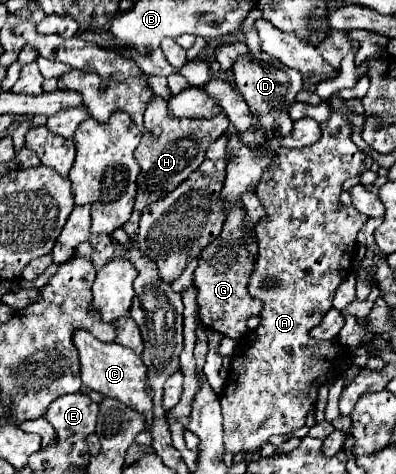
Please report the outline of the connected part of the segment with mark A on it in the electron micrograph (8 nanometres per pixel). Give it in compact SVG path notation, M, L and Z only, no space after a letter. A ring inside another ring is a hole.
M333 112L331 118L323 124L323 136L319 142L299 150L283 148L279 152L277 170L267 172L261 180L257 196L265 206L267 214L259 220L255 228L259 242L259 258L255 264L255 272L249 280L249 294L263 300L263 312L259 314L259 326L255 330L249 330L247 336L239 340L237 346L251 346L247 348L247 360L235 360L219 398L223 408L227 452L239 454L259 450L269 442L271 436L287 434L305 426L307 414L317 404L319 386L329 382L329 376L333 382L337 376L343 374L343 366L353 362L353 350L349 350L339 336L335 336L335 340L315 340L309 336L309 330L323 320L323 316L333 304L337 286L351 272L353 256L357 252L357 234L367 222L367 216L357 212L353 206L339 204L343 182L351 176L359 176L361 172L369 170L371 164L371 156L367 156L353 144L349 122L339 112ZM267 278L275 278L277 286L271 290L265 288Z

